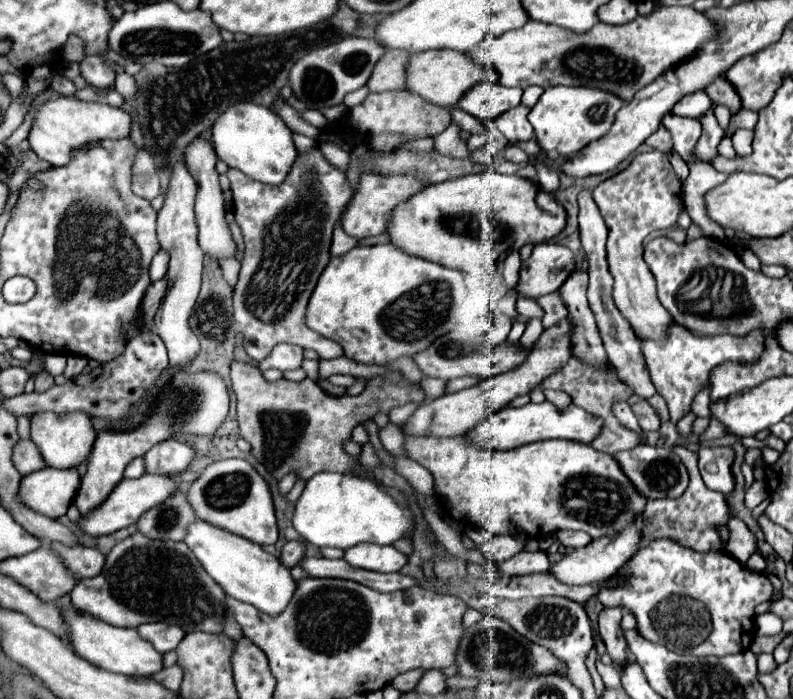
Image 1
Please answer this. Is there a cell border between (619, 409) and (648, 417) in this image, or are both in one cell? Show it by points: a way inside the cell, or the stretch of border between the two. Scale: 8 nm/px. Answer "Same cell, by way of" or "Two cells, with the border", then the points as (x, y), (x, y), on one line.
Two cells, with the border (631, 405), (632, 410), (634, 411), (636, 418), (638, 419), (638, 424), (640, 425), (640, 428), (642, 428), (643, 431)

